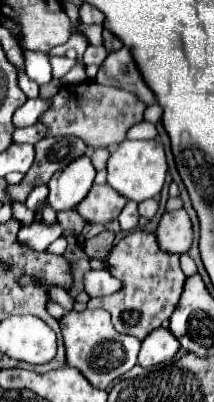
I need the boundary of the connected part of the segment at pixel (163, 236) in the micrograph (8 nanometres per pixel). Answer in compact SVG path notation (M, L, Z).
M183 208L173 212L163 212L155 236L161 250L173 254L187 252L193 242L193 228L187 212Z

